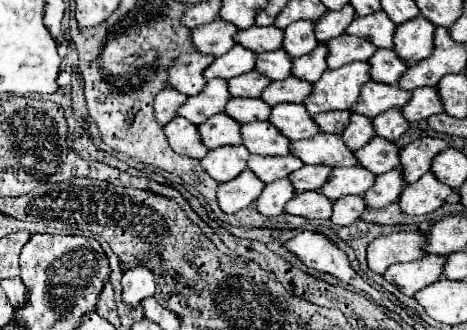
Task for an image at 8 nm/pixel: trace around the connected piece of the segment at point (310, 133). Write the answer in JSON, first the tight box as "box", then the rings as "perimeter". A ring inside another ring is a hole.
{"box":[269,103,319,141],"perimeter":[[[283,103],[283,105],[275,105],[271,109],[271,117],[269,121],[289,139],[297,141],[297,139],[309,139],[319,135],[319,127],[315,125],[313,117],[307,113],[307,109],[303,105],[297,103]]]}

